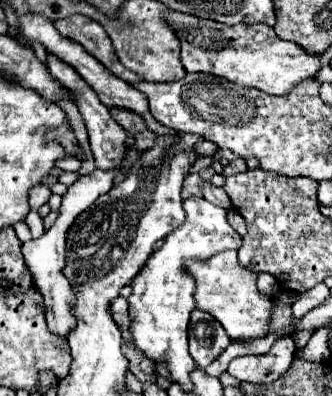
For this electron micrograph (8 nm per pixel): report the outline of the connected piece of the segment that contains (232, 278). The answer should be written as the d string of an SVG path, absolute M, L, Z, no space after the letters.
M234 249L218 253L202 263L190 263L188 269L196 279L196 291L194 291L196 307L218 319L232 341L244 343L248 339L266 337L266 333L270 331L274 301L258 291L256 287L258 273L254 273L248 267L242 267L238 263Z

